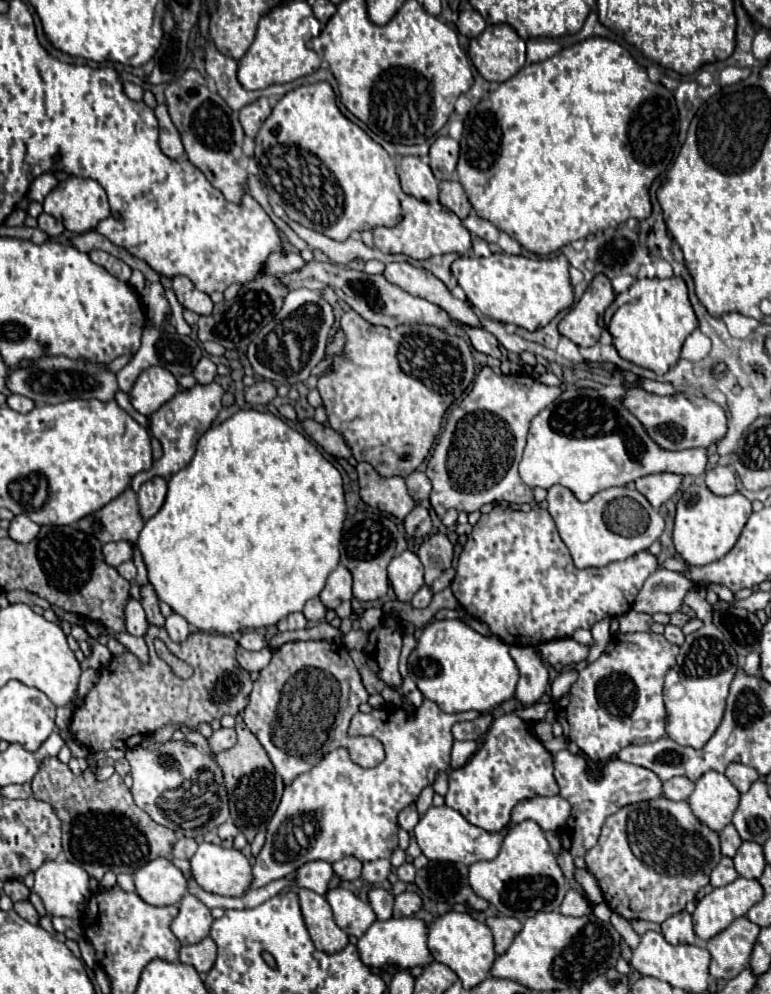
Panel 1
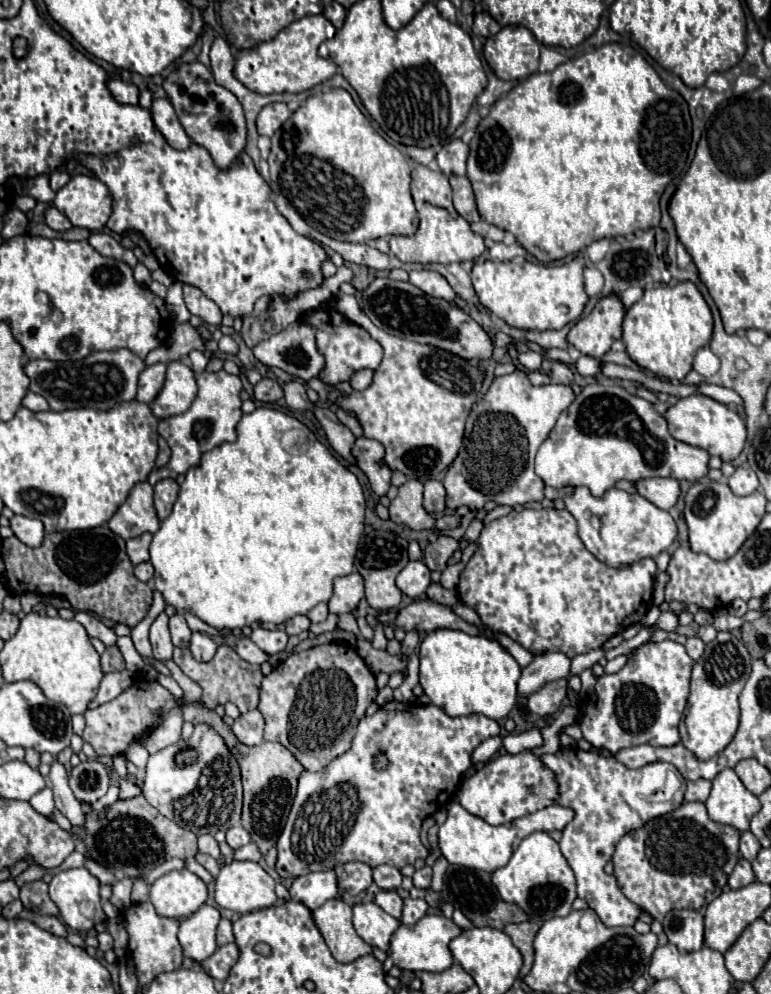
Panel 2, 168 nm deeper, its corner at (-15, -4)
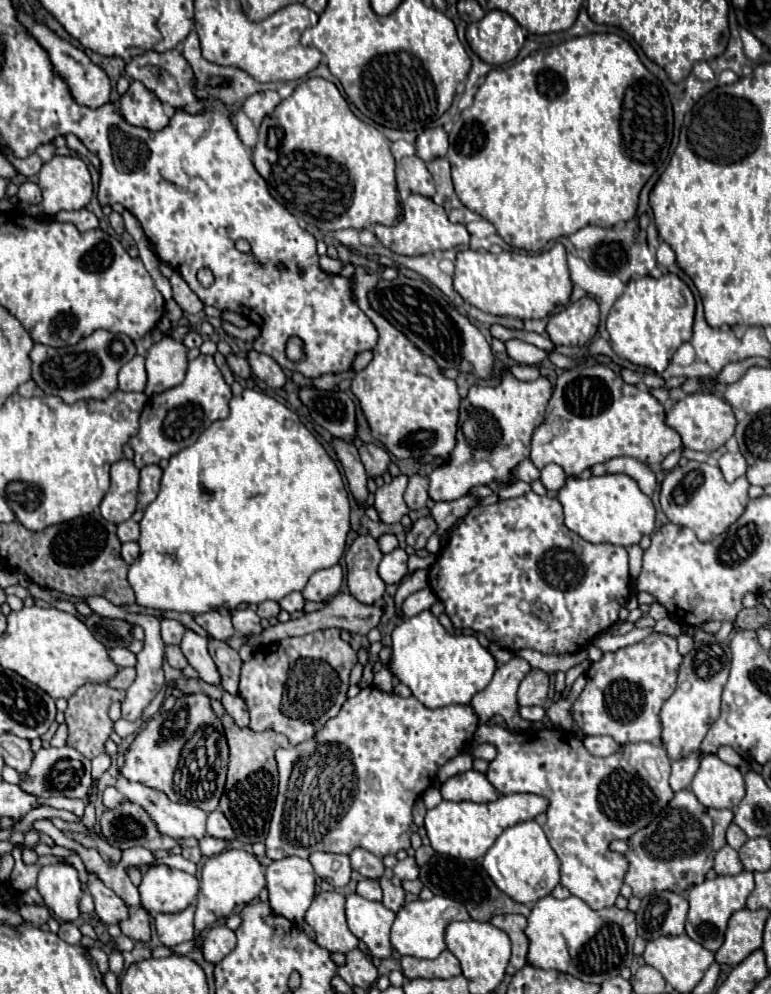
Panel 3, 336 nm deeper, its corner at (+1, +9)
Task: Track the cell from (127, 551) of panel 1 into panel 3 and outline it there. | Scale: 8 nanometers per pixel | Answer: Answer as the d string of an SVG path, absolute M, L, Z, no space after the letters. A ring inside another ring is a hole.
M138 509L128 521L124 521L124 523L118 525L118 539L120 539L122 543L138 541L138 537L140 537L140 529L138 529L138 525L140 525L140 517L142 517L142 511Z

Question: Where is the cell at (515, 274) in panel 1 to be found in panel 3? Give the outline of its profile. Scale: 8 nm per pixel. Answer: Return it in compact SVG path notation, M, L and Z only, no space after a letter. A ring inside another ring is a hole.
M556 243L552 249L538 253L538 255L522 255L522 253L510 253L510 251L492 255L488 251L472 251L472 249L458 251L456 271L454 271L454 291L464 301L468 301L470 305L490 315L510 315L518 319L542 319L548 313L552 313L558 303L566 305L570 301L572 281L570 281L568 265L566 265L566 249L562 243Z

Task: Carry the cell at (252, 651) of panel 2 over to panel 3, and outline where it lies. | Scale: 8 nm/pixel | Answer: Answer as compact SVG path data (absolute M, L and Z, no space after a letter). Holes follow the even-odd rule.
M206 611L206 613L200 613L200 615L194 615L194 621L202 629L206 629L210 635L214 635L214 639L226 641L228 637L234 635L234 627L232 627L230 617L218 613L218 611Z

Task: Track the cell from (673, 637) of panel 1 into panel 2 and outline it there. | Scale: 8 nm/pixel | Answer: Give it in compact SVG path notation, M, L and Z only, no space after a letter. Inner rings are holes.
M696 636L688 638L684 646L686 646L686 652L688 652L688 656L690 656L692 660L698 660L698 658L702 656L702 652L704 652L704 642L702 642L700 638L696 638Z

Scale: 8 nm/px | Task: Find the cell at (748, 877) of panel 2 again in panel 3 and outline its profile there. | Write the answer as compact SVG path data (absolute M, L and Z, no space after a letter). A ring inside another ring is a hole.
M724 845L718 853L716 853L716 861L714 861L714 871L718 875L736 875L740 873L744 867L740 863L738 851L732 849L730 845Z

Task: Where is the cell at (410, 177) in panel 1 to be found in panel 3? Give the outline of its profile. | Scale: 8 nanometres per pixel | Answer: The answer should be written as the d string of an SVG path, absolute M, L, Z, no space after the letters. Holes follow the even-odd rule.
M404 157L396 163L396 183L400 191L408 193L418 193L424 197L434 197L434 181L432 175L428 173L426 165L422 159L414 157Z

